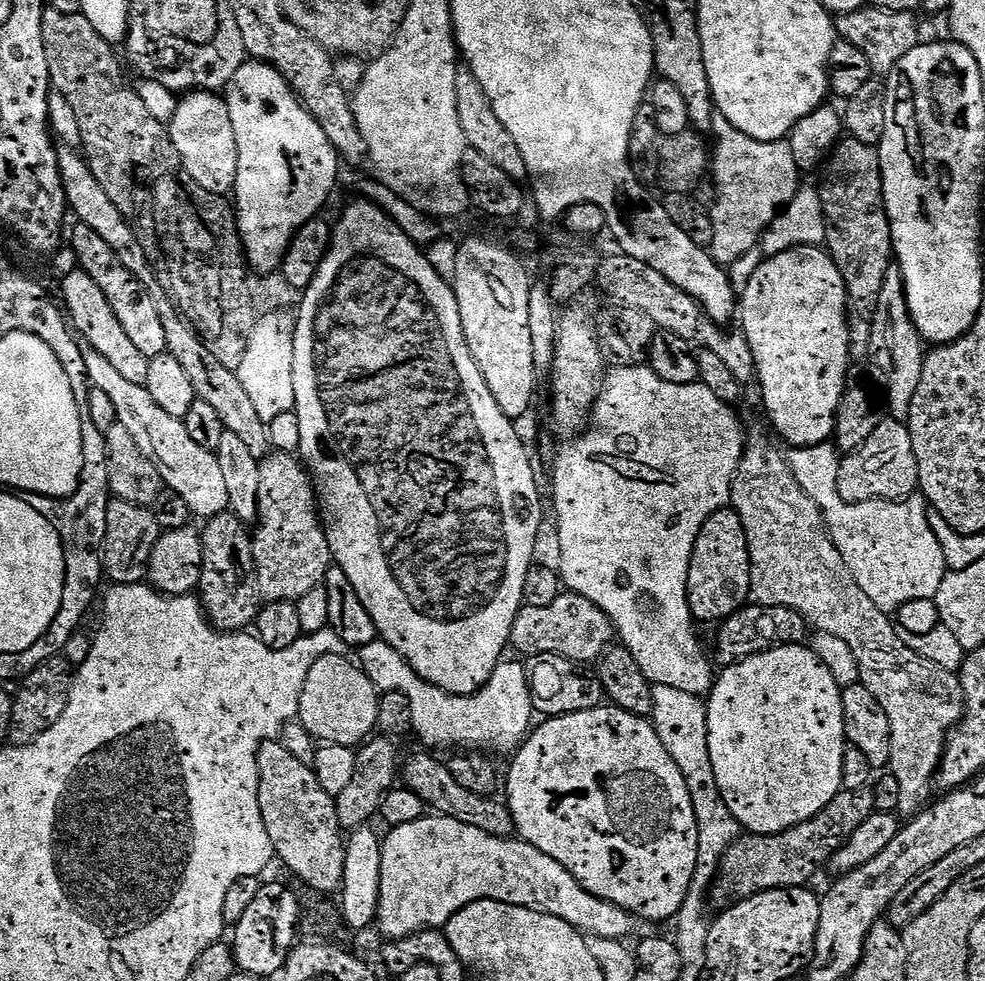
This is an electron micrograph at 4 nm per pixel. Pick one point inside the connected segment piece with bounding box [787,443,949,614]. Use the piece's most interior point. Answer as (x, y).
(887, 545)

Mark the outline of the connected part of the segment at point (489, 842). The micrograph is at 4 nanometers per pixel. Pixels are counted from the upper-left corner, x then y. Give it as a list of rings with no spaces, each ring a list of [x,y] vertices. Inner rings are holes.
[[[425,814],[422,819],[406,822],[406,826],[391,829],[383,837],[382,843],[382,882],[380,883],[380,910],[378,928],[385,932],[388,940],[400,940],[403,936],[415,936],[425,930],[440,930],[447,924],[458,910],[470,906],[479,900],[506,902],[510,906],[522,906],[542,914],[550,914],[554,918],[562,918],[570,926],[574,926],[581,934],[601,936],[611,940],[627,941],[642,927],[641,921],[626,910],[590,894],[554,858],[542,854],[534,846],[530,846],[519,838],[486,834],[486,830],[478,830],[478,826],[466,826],[466,822],[458,822],[449,816]]]

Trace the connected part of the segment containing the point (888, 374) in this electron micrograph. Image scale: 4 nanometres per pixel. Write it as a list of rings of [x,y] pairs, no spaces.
[[[895,266],[888,269],[886,282],[882,282],[882,290],[878,297],[878,310],[874,310],[870,327],[872,329],[868,332],[868,352],[872,355],[873,366],[880,371],[879,379],[886,389],[887,411],[891,419],[907,421],[910,414],[910,402],[914,402],[918,382],[922,382],[926,344],[921,340],[910,318],[904,279],[899,268]]]

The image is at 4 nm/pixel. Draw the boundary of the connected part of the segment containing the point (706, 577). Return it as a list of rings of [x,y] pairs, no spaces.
[[[731,506],[710,514],[694,542],[688,571],[688,605],[693,621],[723,622],[749,603],[752,595],[750,550],[742,518]]]

